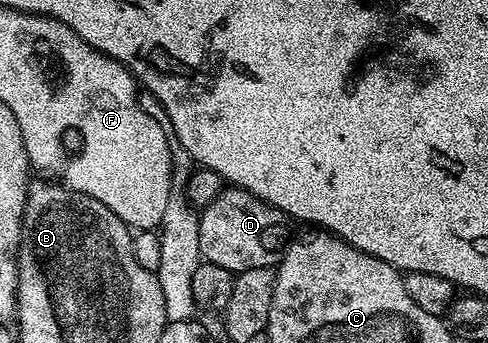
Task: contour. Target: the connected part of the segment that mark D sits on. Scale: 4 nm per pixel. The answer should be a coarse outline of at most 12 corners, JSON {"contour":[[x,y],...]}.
{"contour":[[245,189],[200,210],[202,258],[235,275],[276,267],[285,214]]}

